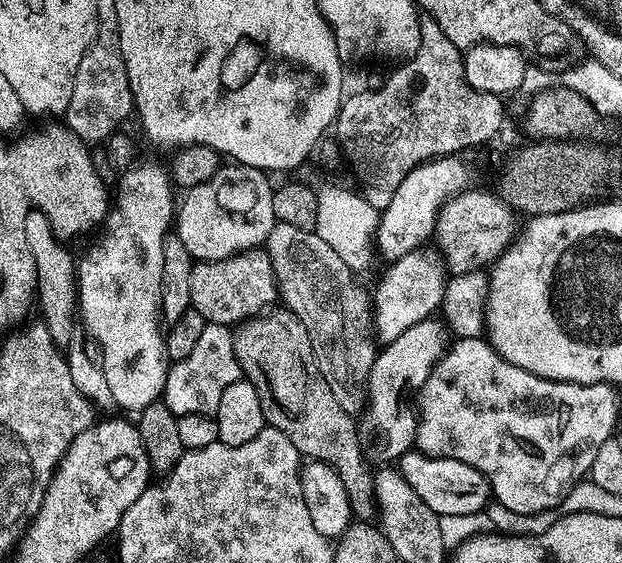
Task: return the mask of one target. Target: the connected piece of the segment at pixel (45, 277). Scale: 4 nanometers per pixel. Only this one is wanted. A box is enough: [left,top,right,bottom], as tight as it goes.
[23,208,76,347]

